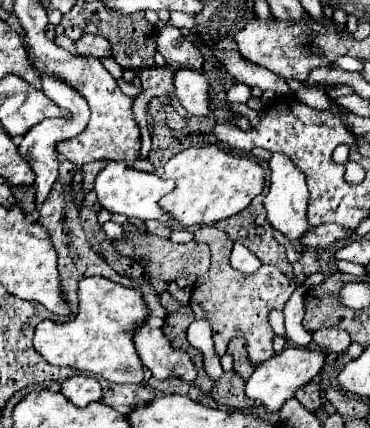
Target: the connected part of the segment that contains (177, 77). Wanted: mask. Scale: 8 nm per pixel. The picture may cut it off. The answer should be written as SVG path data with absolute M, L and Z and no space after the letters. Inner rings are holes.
M178 68L174 72L174 86L176 86L176 98L190 114L196 116L210 114L210 84L204 72Z

